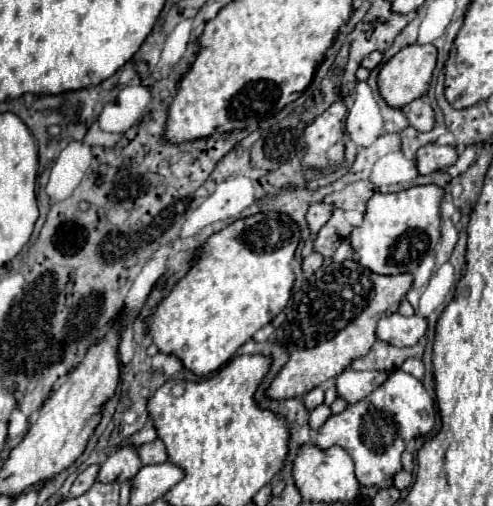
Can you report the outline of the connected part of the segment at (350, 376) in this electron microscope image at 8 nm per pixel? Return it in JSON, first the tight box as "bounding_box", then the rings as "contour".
{"bounding_box":[337,369,387,403],"contour":[[[347,369],[337,377],[337,393],[347,399],[347,403],[357,403],[367,397],[377,385],[387,381],[387,371],[355,371]]]}

